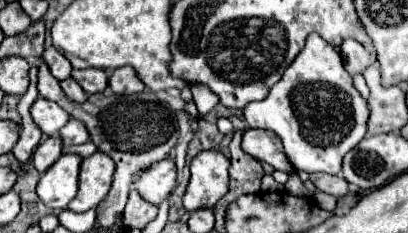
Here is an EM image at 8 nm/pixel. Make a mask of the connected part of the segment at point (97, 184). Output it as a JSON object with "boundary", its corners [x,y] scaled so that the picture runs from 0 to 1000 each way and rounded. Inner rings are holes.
{"boundary":[[[235,644],[225,670],[206,678],[196,704],[196,798],[186,850],[167,876],[176,910],[211,910],[235,893],[265,833],[275,798],[279,687]]]}

